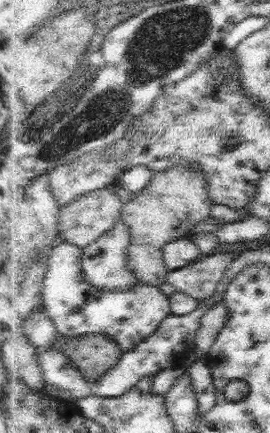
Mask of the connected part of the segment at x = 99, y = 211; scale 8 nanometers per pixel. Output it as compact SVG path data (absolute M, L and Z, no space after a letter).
M107 186L93 193L83 194L73 204L62 207L60 212L60 234L62 240L86 249L88 246L95 244L114 225L121 221L123 213L124 203L117 195L117 189Z

